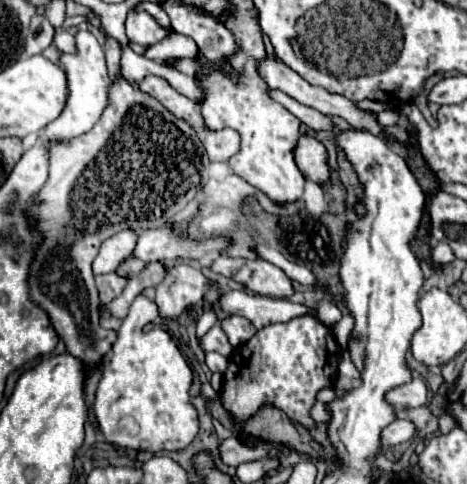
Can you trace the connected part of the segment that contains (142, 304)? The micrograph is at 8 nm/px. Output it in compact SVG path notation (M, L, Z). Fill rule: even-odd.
M139 294L133 300L129 314L119 328L109 364L97 388L93 412L97 416L101 434L115 446L147 452L183 450L195 440L199 432L199 414L189 396L189 386L193 380L191 366L187 364L167 330L143 330L143 326L153 322L157 316L159 312L155 302L151 302L145 294ZM123 416L135 418L135 422L139 424L137 434L123 434L119 430L119 422Z

